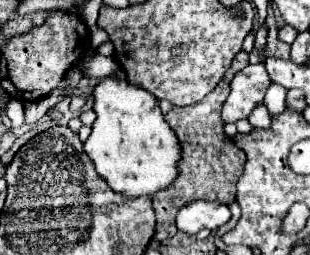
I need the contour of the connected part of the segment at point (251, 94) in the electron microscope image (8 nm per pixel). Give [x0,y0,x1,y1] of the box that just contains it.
[223,64,271,122]

